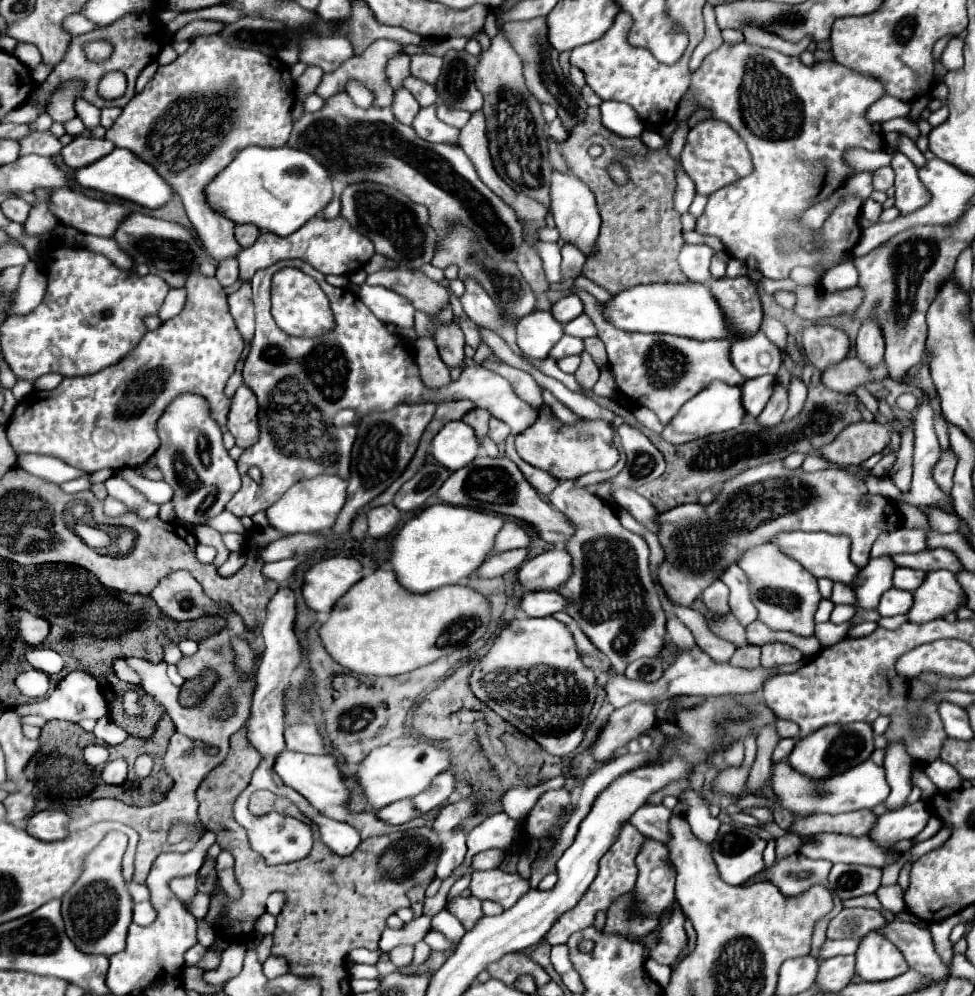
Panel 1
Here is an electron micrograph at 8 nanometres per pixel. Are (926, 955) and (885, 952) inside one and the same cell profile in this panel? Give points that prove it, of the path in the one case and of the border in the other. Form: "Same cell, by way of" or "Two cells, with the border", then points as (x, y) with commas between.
Two cells, with the border (876, 931), (878, 934), (881, 934), (881, 937), (887, 938), (900, 950), (904, 955), (905, 961), (908, 963), (909, 969)

